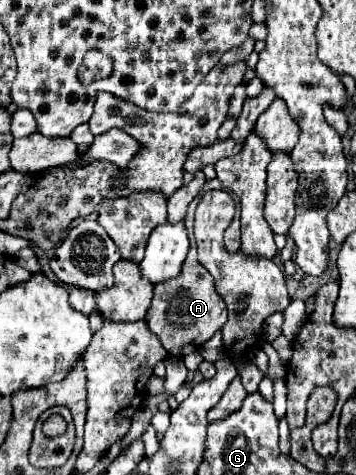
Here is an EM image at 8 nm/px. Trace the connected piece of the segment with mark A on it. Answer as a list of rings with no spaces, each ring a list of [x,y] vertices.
[[[191,239],[189,255],[183,263],[183,273],[171,281],[155,285],[153,303],[149,307],[145,323],[149,331],[157,335],[157,339],[171,357],[185,357],[197,351],[205,341],[209,341],[215,335],[215,331],[219,331],[225,325],[225,321],[227,321],[227,307],[223,305],[223,299],[215,295],[213,277],[203,269],[203,265],[199,265],[195,239]]]

